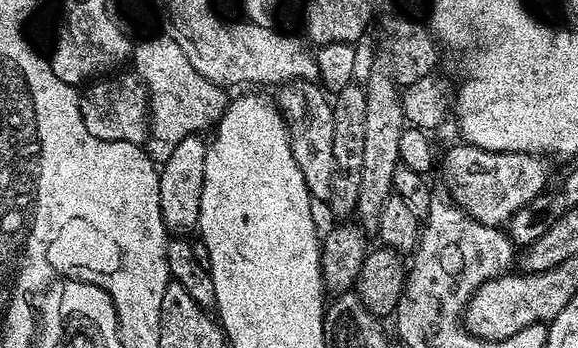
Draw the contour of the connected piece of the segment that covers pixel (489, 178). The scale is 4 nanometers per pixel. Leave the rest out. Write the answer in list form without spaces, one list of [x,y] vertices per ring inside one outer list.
[[[461,145],[452,147],[443,158],[441,155],[440,166],[442,162],[442,174],[446,177],[445,189],[450,197],[465,214],[471,214],[476,220],[501,227],[506,219],[520,208],[531,205],[547,189],[546,181],[550,174],[542,167],[543,159],[539,155]]]

